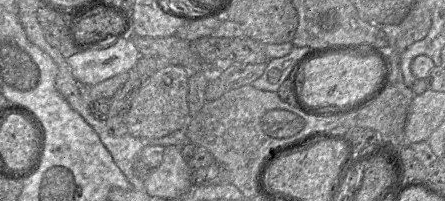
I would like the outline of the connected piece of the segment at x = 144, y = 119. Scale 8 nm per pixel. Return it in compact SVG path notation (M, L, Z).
M162 64L137 90L126 114L126 131L144 141L184 129L189 118L188 79L190 72L177 64Z

